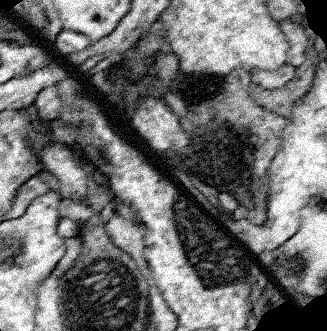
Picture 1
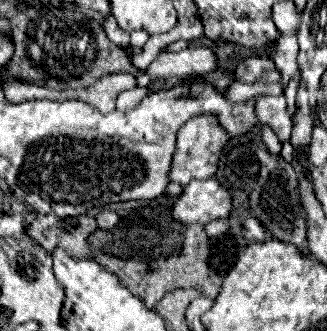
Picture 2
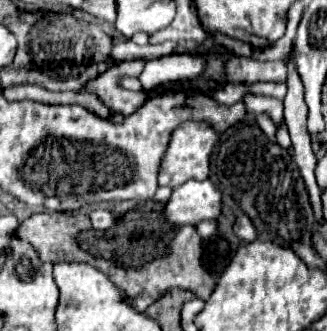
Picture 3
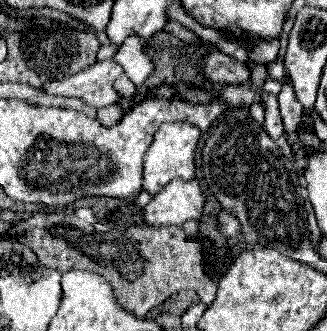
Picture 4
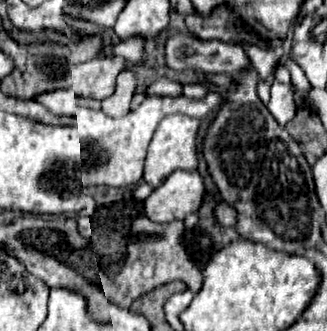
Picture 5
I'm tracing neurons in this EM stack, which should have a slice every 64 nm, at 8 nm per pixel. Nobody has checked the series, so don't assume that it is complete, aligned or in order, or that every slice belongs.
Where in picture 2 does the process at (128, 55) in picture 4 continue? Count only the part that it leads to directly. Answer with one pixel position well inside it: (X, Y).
(192, 61)

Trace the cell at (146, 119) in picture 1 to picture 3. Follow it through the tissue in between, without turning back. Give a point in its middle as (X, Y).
(195, 201)

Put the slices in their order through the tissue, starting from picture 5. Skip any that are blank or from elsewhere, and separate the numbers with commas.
5, 4, 3, 2, 1

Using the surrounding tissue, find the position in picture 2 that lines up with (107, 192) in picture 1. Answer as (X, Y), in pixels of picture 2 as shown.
(155, 85)

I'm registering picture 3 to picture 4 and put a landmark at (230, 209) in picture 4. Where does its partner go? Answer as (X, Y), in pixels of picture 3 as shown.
(238, 211)

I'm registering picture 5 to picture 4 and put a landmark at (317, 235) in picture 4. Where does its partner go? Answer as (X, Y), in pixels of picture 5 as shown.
(325, 226)

